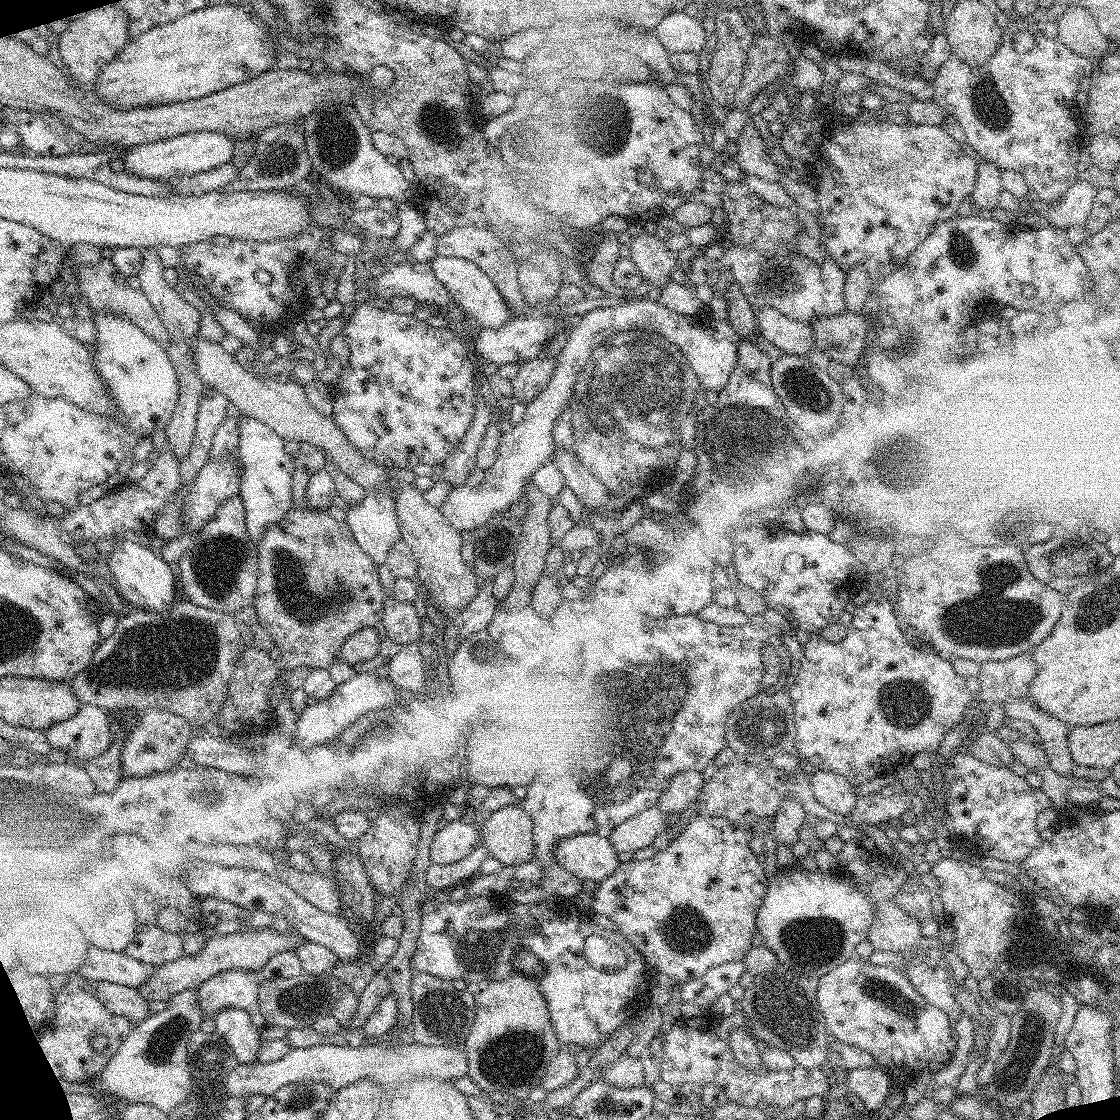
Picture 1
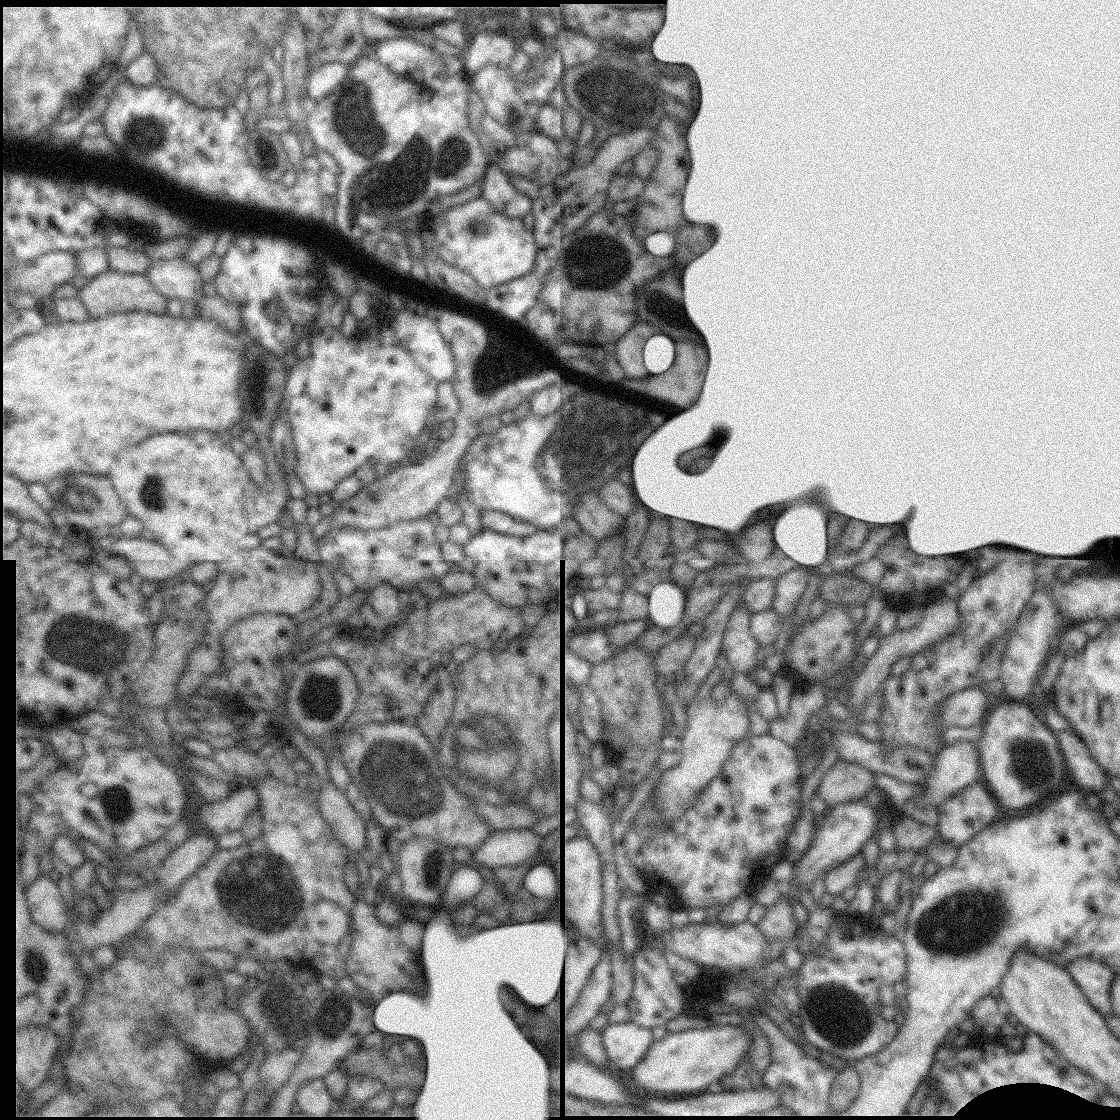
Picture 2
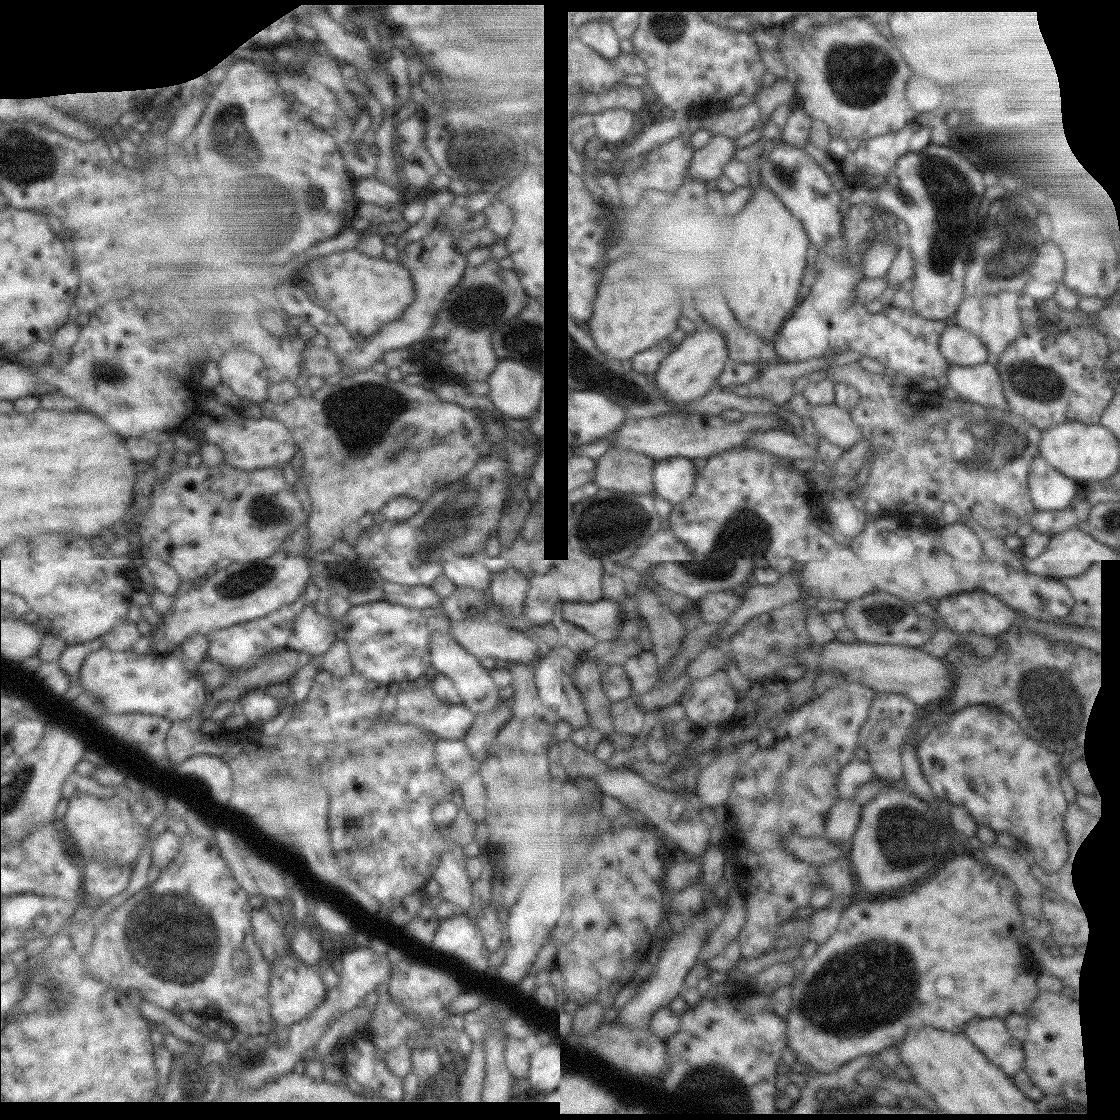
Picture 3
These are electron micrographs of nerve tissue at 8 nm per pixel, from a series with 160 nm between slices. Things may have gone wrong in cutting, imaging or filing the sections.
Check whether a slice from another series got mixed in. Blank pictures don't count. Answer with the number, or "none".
none

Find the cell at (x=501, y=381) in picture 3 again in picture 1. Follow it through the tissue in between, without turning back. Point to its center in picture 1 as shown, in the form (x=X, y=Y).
(x=589, y=856)

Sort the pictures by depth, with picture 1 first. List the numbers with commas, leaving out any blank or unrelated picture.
1, 2, 3

